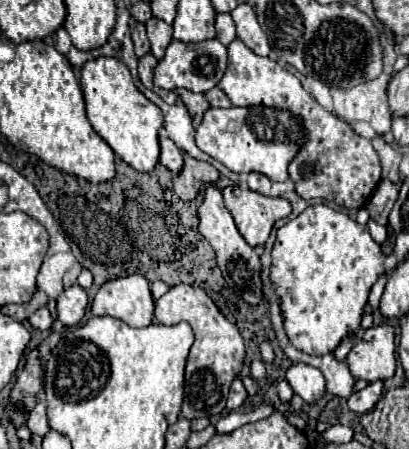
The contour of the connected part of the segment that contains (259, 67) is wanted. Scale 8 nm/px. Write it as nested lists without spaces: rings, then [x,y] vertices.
[[[236,38],[228,44],[228,66],[218,86],[226,92],[234,106],[264,104],[274,108],[286,108],[302,118],[308,144],[298,152],[298,156],[290,162],[288,168],[296,192],[302,198],[322,198],[350,210],[358,210],[368,202],[370,194],[376,190],[382,178],[376,150],[372,148],[370,140],[358,136],[346,120],[324,110],[302,88],[300,80],[292,72],[288,72],[284,66],[270,58],[254,54],[242,40]]]

